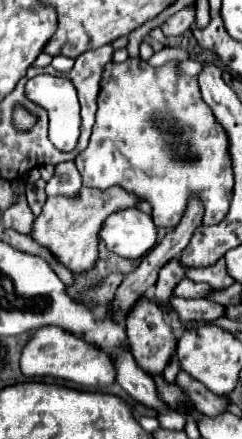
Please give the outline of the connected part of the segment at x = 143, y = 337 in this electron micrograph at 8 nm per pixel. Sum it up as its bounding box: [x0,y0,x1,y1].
[126,302,178,376]

